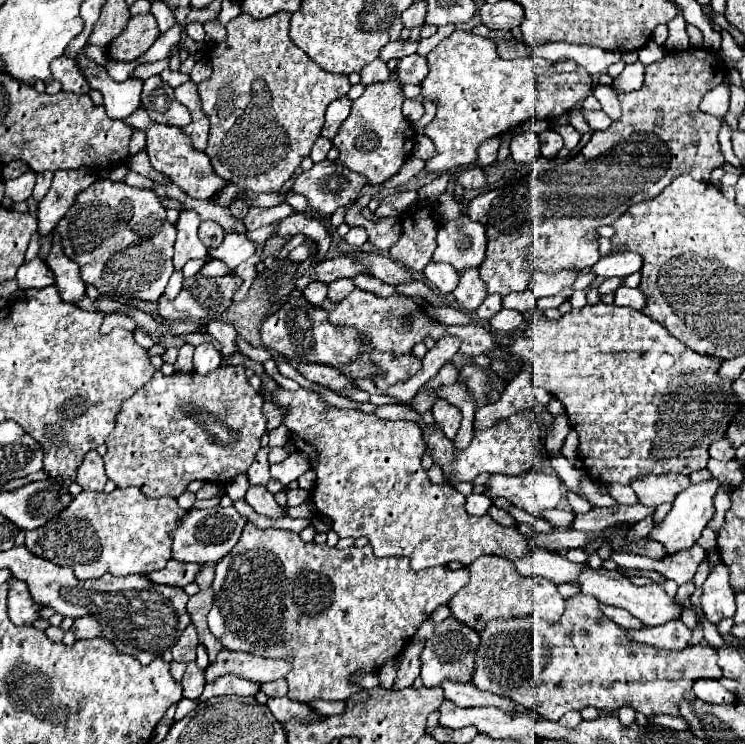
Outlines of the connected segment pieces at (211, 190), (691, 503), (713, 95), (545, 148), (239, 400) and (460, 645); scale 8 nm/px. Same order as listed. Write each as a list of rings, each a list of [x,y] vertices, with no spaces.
[[[137,109],[131,117],[127,117],[127,125],[141,129],[147,133],[147,155],[151,159],[151,167],[157,169],[159,173],[167,175],[183,193],[195,199],[211,199],[215,197],[223,187],[229,185],[229,181],[223,181],[217,173],[211,169],[211,161],[203,151],[197,151],[191,145],[191,139],[179,129],[179,127],[169,127],[169,125],[157,125],[147,117],[145,109]]]
[[[711,479],[705,483],[697,483],[691,485],[689,489],[685,489],[683,493],[677,495],[677,499],[673,501],[673,509],[667,513],[667,517],[653,527],[651,531],[651,539],[663,543],[663,547],[667,549],[667,555],[675,555],[681,549],[689,549],[695,545],[695,541],[701,537],[701,531],[705,529],[705,525],[709,523],[709,519],[713,517],[715,509],[713,509],[713,495],[717,493],[719,481]]]
[[[719,85],[715,89],[711,89],[703,101],[701,101],[701,111],[703,113],[709,113],[709,115],[715,115],[715,117],[723,117],[729,109],[729,87],[727,85]]]
[[[545,131],[539,135],[539,141],[541,141],[541,151],[543,151],[543,157],[545,159],[553,159],[557,157],[557,153],[563,149],[563,139],[559,133],[555,131]]]
[[[217,367],[207,375],[173,373],[165,377],[157,371],[131,399],[127,399],[117,415],[115,429],[107,437],[105,469],[107,477],[123,487],[139,487],[147,497],[171,495],[179,497],[195,479],[227,483],[235,475],[245,473],[259,451],[261,435],[265,433],[265,417],[261,413],[263,397],[249,385],[245,367]]]
[[[453,617],[445,619],[433,633],[433,637],[425,643],[421,651],[421,679],[423,685],[435,687],[445,679],[455,679],[455,681],[471,681],[473,675],[473,653],[479,645],[479,633]]]

